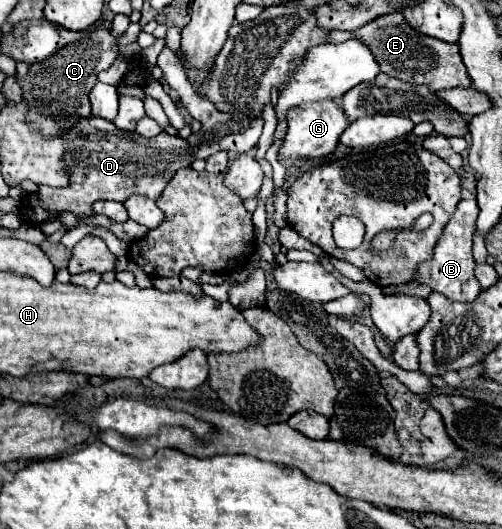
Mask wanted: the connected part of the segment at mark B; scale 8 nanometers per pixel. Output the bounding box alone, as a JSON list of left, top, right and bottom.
[415,199,481,301]

